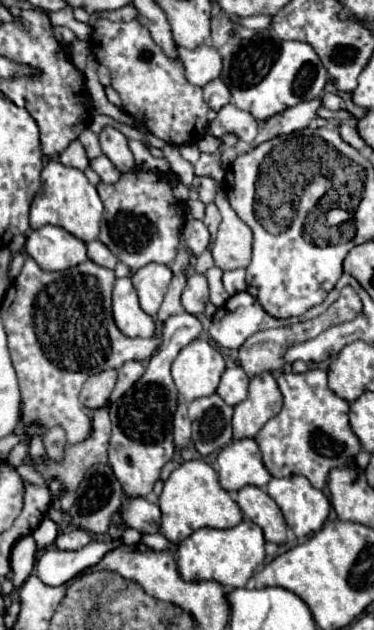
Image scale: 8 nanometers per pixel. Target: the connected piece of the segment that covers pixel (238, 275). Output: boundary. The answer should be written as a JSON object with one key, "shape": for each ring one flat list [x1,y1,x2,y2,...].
{"shape":[[230,270,230,272,224,272,224,278,222,278,222,284,226,288,226,292,230,296,234,296,236,292,242,292,246,290,246,280,244,280,244,270]]}

